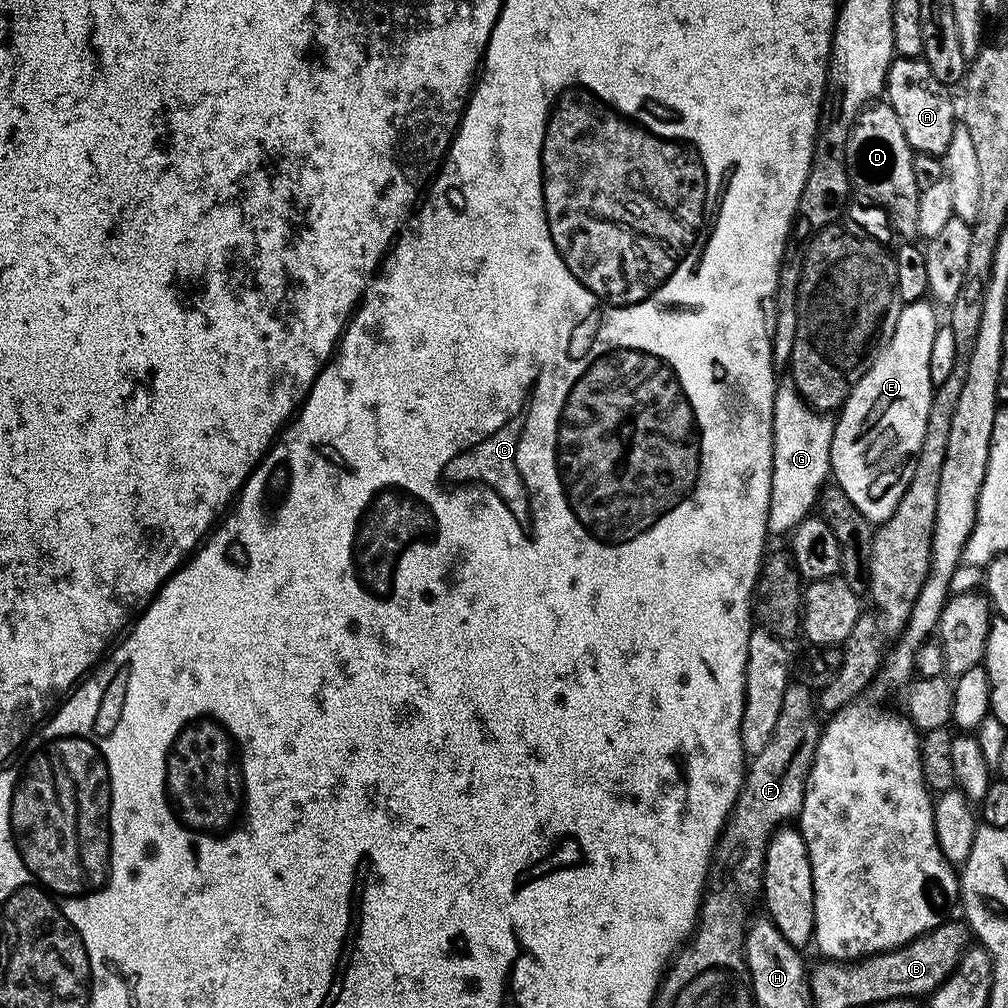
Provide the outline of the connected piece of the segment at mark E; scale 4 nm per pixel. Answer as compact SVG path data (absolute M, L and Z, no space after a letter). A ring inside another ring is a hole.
M927 299L916 300L913 304L901 307L898 326L894 326L894 338L890 338L870 370L866 370L864 377L852 387L848 399L839 409L840 417L837 415L834 420L836 429L830 450L831 475L835 483L845 491L846 497L876 526L894 514L912 477L912 465L922 446L922 434L926 434L926 414L930 414L934 391L930 378L930 346L934 346L934 334L938 327L935 310Z

